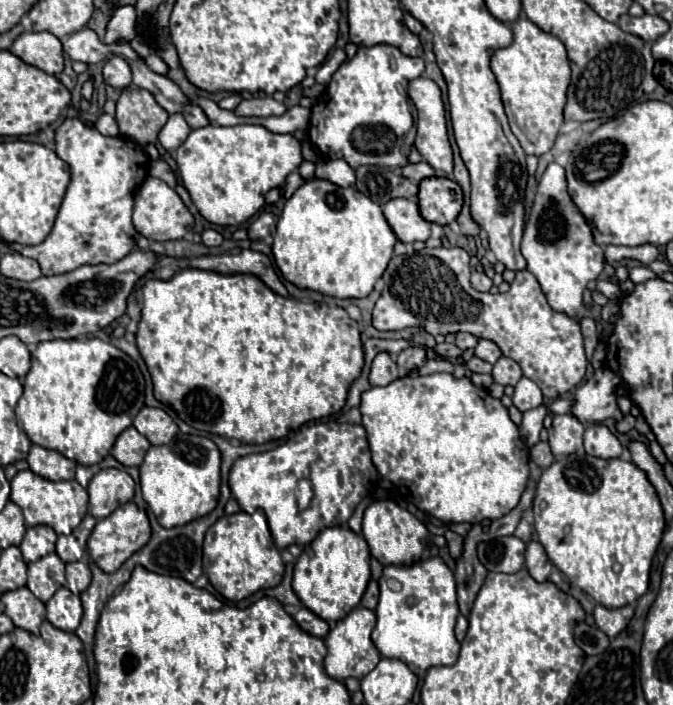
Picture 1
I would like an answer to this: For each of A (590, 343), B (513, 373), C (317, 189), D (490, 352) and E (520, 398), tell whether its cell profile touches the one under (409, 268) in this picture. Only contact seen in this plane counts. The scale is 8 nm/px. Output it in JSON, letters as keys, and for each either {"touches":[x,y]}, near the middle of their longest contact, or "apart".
{"A":{"touches":[583,341]},"B":{"touches":[516,362]},"C":{"touches":[386,267]},"D":{"touches":[493,343]},"E":{"touches":[537,386]}}

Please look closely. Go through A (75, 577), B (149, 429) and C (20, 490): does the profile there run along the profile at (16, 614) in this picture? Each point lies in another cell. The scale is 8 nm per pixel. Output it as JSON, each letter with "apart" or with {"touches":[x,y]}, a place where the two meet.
{"A":"apart","B":"apart","C":"apart"}

